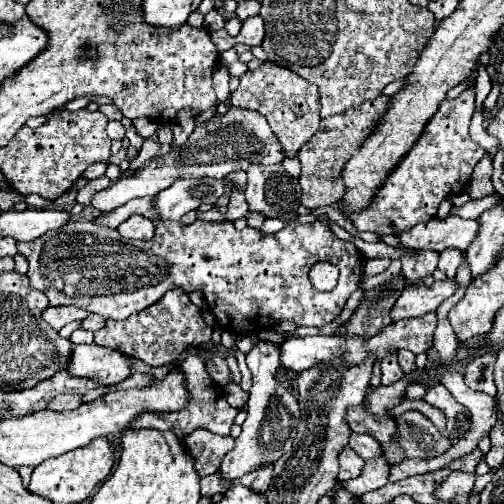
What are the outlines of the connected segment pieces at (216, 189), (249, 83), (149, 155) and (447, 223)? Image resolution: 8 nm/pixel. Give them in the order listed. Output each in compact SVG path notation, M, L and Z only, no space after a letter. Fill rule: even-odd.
M176 180L172 186L154 196L152 208L158 214L158 220L180 220L186 212L196 210L204 202L214 204L222 194L222 180Z
M264 62L256 70L248 70L240 78L240 86L232 92L232 106L246 106L250 110L258 110L270 124L272 132L282 146L286 158L294 158L300 148L316 134L320 124L320 102L318 102L318 88L298 74L290 72L272 62Z
M152 138L144 140L142 156L138 156L136 160L132 160L132 168L136 168L136 170L138 170L142 164L148 164L152 158L156 158L156 156L160 154L160 150L164 150L164 148L162 148L162 144L160 144L158 140L152 140Z
M450 212L446 220L430 220L426 224L416 224L408 232L402 232L400 246L408 248L422 248L422 250L436 250L442 252L444 248L458 248L468 250L472 240L480 230L478 220L464 220Z

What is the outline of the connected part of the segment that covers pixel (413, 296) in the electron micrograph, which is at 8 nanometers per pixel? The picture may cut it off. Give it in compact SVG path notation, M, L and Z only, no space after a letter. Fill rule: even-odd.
M444 280L444 282L434 282L432 286L420 286L412 284L404 288L400 298L390 310L392 322L398 322L402 318L412 318L412 316L424 316L426 312L436 310L444 298L452 296L456 290L456 282Z

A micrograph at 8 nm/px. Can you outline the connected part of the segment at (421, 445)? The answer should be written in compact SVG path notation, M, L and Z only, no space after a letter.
M416 410L396 416L396 424L400 428L400 444L408 452L408 458L434 458L434 456L444 454L450 448L450 440L444 434L440 434L436 426L424 414Z

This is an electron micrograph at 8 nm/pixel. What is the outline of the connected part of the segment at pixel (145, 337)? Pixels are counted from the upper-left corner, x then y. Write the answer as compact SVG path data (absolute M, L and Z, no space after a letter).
M174 288L144 312L136 312L124 320L108 320L104 328L94 332L94 342L98 346L116 348L122 354L136 356L148 366L164 366L176 362L188 346L206 344L210 336L212 328L204 322L200 308L190 302L188 294Z

